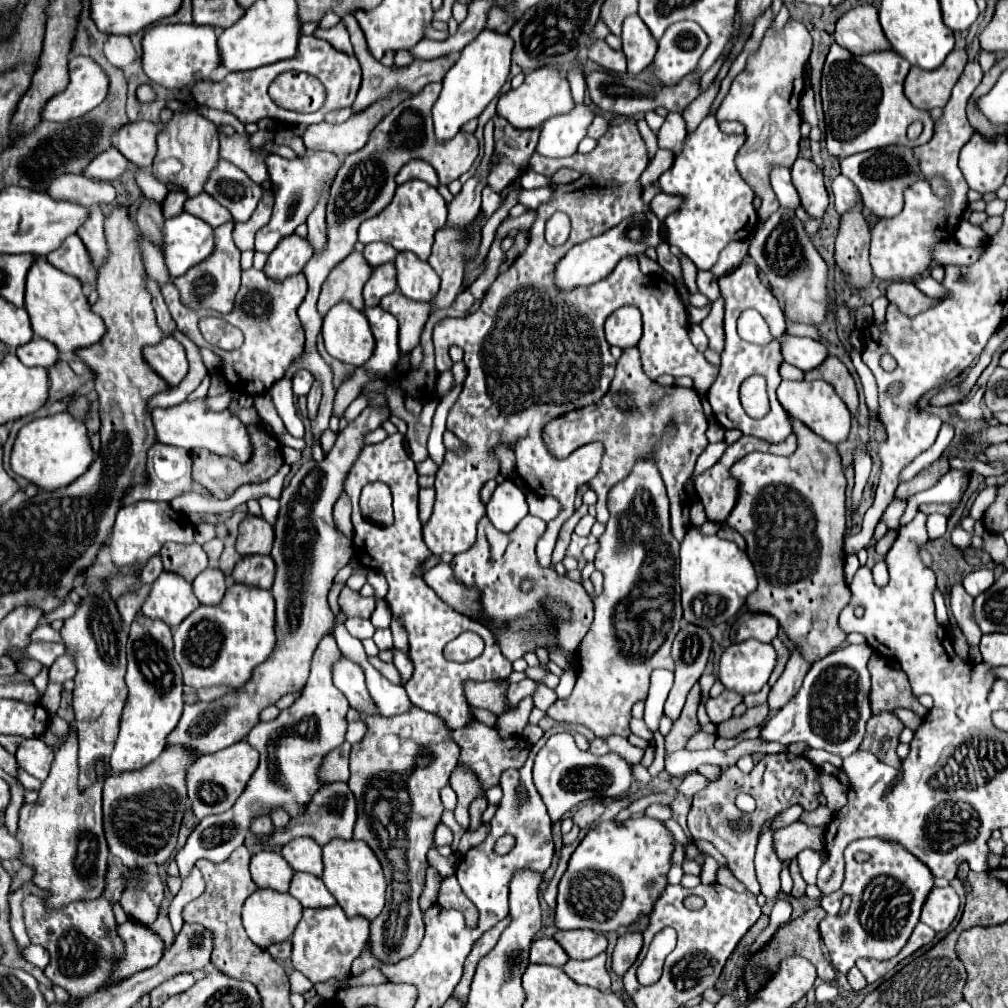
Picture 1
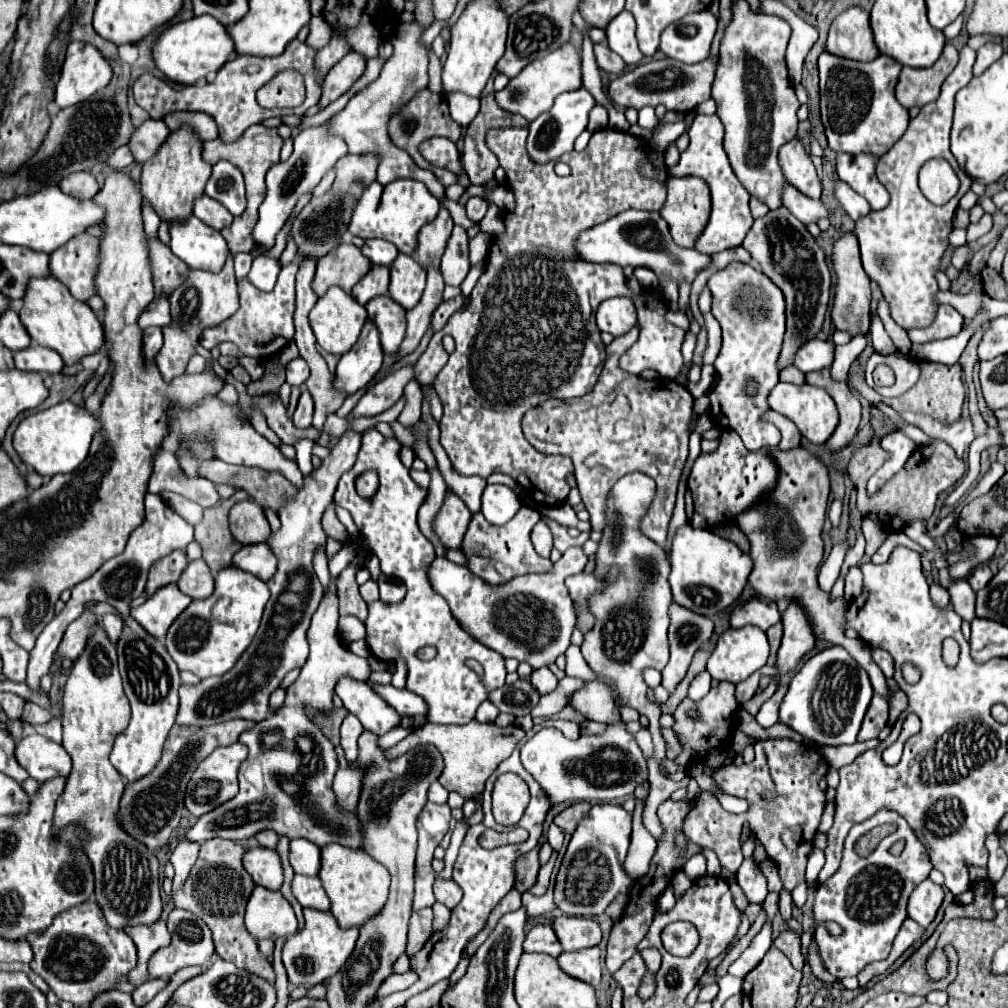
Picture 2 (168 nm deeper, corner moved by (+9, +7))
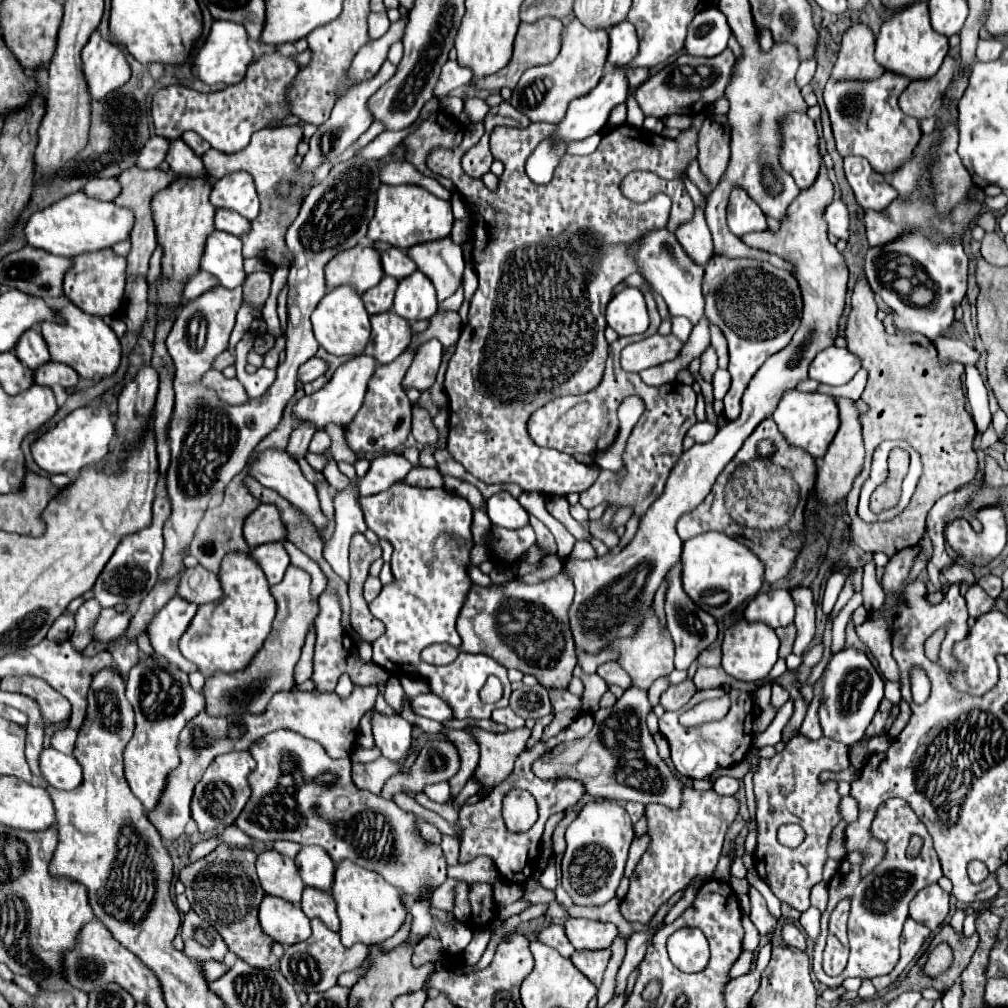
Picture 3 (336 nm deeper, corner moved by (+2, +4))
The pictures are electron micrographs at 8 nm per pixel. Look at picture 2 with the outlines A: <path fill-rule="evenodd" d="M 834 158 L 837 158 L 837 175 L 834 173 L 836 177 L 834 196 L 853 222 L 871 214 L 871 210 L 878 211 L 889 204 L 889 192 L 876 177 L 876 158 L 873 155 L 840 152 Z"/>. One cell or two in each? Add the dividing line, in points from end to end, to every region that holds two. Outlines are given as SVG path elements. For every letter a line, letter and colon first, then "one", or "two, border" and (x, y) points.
A: two, border (836, 179), (844, 182), (852, 190), (860, 194), (868, 202), (871, 209)

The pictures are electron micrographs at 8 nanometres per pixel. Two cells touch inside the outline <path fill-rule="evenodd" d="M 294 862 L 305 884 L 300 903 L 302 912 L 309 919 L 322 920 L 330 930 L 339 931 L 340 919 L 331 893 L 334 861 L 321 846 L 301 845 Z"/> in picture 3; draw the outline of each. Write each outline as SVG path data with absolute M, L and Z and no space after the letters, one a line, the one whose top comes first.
M301 845L294 862L305 886L331 891L335 863L321 846Z
M304 887L301 897L301 910L309 919L318 918L330 928L339 931L340 919L337 905L331 891L325 892L318 888Z

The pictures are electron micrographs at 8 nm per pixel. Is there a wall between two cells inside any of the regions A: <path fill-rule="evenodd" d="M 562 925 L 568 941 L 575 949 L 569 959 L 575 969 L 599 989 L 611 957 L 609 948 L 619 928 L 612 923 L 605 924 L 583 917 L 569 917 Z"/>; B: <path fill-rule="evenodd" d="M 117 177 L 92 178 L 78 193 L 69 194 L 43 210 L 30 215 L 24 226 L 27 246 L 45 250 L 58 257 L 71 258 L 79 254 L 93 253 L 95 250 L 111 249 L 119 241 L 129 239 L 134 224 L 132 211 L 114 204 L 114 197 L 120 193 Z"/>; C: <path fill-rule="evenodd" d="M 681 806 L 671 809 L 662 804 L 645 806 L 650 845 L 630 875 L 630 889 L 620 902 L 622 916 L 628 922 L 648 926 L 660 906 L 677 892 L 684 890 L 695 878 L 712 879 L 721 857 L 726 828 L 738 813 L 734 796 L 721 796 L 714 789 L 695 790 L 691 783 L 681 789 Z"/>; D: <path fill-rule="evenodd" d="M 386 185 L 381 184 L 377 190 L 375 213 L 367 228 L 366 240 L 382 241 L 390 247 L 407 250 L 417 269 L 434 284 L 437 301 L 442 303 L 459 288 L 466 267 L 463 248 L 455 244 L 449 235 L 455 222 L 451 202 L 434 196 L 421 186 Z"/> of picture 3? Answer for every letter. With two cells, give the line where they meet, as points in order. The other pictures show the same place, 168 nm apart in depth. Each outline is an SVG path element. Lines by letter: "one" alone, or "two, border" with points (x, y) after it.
A: two, border (608, 948), (591, 949), (575, 951)
B: two, border (81, 190), (89, 197), (112, 201)
C: one
D: two, border (449, 235), (436, 240), (421, 241), (406, 249)

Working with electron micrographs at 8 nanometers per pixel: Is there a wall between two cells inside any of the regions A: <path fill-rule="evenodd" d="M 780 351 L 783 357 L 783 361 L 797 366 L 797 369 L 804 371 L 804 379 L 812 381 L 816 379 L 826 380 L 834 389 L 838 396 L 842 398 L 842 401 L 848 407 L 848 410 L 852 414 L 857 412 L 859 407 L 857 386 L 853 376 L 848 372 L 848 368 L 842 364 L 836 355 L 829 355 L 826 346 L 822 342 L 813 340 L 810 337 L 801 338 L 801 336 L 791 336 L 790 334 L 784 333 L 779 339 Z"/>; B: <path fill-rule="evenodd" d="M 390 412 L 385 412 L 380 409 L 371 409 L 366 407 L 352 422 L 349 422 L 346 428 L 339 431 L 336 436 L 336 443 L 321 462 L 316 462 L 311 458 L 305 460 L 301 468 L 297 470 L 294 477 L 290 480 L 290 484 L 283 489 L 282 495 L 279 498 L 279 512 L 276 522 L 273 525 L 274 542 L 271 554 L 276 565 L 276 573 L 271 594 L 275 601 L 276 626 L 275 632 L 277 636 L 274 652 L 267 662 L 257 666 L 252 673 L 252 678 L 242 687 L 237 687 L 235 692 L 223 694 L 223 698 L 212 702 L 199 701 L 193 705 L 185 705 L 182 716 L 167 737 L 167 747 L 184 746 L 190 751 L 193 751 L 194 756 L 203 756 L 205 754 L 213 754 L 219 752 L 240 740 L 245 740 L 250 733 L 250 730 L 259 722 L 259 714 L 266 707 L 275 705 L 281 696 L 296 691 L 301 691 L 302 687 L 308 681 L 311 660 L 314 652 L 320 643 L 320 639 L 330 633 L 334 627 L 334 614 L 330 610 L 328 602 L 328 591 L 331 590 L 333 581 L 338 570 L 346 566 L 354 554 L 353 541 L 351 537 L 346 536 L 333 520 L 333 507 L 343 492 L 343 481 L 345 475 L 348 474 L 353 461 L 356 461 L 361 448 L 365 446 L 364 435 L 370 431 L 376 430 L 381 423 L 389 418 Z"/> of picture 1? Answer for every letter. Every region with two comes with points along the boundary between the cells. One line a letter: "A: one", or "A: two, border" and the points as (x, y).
A: two, border (828, 354), (817, 366), (804, 371)
B: one

